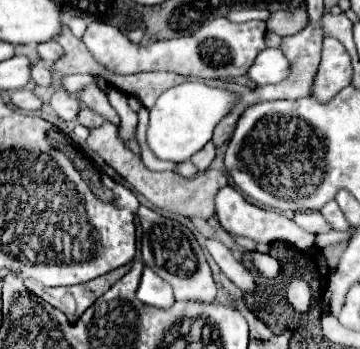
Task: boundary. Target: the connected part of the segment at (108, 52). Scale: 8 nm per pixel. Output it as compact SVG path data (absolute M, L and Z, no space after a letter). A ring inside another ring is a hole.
M215 18L191 36L179 36L171 40L159 40L149 46L139 46L133 44L119 28L105 22L91 22L83 34L83 42L94 59L115 74L137 74L141 72L139 68L173 68L175 74L231 80L247 74L255 62L255 56L265 48L263 36L265 22L261 20L233 24L225 18Z

